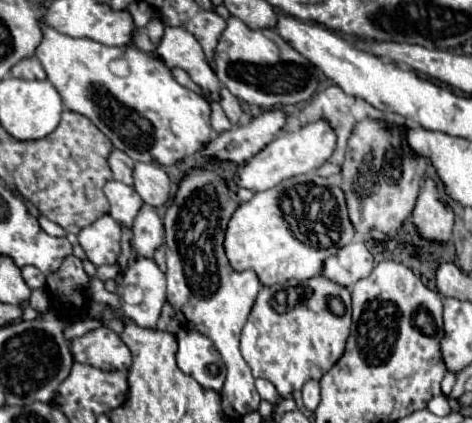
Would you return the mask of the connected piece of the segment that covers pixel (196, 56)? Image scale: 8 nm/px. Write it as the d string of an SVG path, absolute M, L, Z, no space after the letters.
M166 26L156 54L168 68L184 68L200 88L204 88L214 100L218 100L220 82L206 62L198 40L188 30Z

